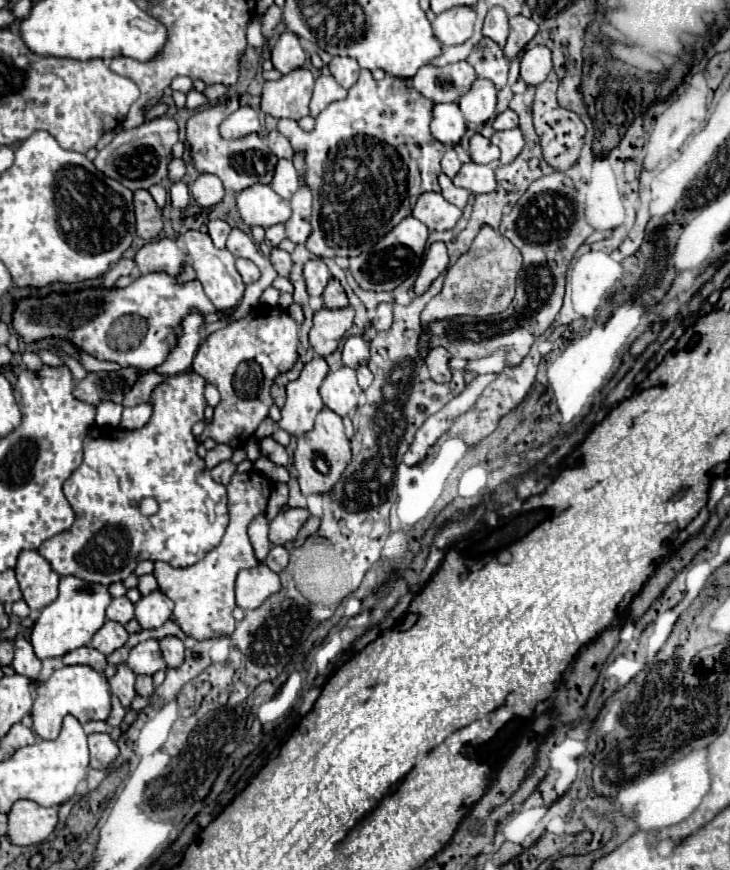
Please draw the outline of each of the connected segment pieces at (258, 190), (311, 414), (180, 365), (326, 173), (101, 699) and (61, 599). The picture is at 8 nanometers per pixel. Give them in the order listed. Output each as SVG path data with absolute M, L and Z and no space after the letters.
M270 185L248 187L248 191L238 193L238 211L246 225L250 227L272 227L278 223L286 223L292 215L290 203L280 199Z
M314 357L304 365L300 377L286 387L286 403L282 407L280 429L290 435L304 435L314 427L316 415L324 409L324 401L320 397L320 385L324 377L330 373L330 367L324 357Z
M190 311L182 321L182 331L178 335L176 347L168 353L166 361L154 367L154 373L160 375L178 375L192 367L192 359L200 347L204 329L204 315L198 311Z
M362 71L360 73L360 79L358 83L348 91L348 97L342 99L342 101L334 101L330 103L318 117L316 117L316 127L314 131L306 133L298 127L296 121L292 119L286 119L282 121L280 125L280 133L286 135L294 147L294 151L304 151L306 153L306 163L308 163L308 185L312 189L312 195L314 195L314 211L312 211L312 233L306 241L306 249L312 251L314 255L318 257L334 257L334 251L370 251L378 239L382 239L388 231L392 231L396 227L396 223L400 223L404 217L408 217L416 205L416 199L422 195L422 193L428 193L428 191L436 191L440 193L440 185L438 185L438 175L442 173L440 169L440 159L442 155L446 153L446 147L442 143L438 143L436 139L432 139L430 135L430 121L432 121L432 109L434 109L434 103L430 99L424 99L422 95L416 95L414 87L412 87L412 81L406 79L406 77L394 77L394 75L386 75L382 81L374 81L372 79L372 73L370 71Z
M60 667L50 679L42 681L36 689L36 699L32 707L34 733L42 739L56 739L62 729L62 719L66 715L74 715L82 725L90 721L106 721L112 711L112 693L108 687L108 677L92 667Z
M62 577L60 579L60 595L54 603L50 603L48 607L44 607L40 611L38 621L32 627L32 647L38 659L56 659L56 657L64 657L66 653L88 645L94 637L94 633L98 633L104 625L104 611L108 607L108 603L112 601L108 587L104 585L94 585L94 583L84 583L78 577Z

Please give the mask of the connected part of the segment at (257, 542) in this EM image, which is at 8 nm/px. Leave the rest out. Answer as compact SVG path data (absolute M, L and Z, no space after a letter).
M264 515L256 517L250 523L248 535L250 535L250 541L252 541L254 555L256 555L258 563L264 563L264 559L266 559L266 555L270 551L270 543L268 543L268 523L266 523L266 517Z

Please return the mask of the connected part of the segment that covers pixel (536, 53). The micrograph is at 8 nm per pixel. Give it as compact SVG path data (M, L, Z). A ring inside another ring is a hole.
M544 45L528 49L520 59L520 77L528 85L540 85L552 71L552 51Z

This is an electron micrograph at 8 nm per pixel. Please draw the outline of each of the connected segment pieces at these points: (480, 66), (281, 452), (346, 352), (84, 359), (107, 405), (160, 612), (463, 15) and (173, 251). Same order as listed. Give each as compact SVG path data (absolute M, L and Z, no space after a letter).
M482 37L482 41L470 53L468 63L476 69L476 75L480 79L490 79L496 89L502 89L506 85L508 59L504 57L504 51L490 39Z
M266 437L266 439L262 439L262 443L260 443L260 447L262 447L262 453L266 455L266 457L270 457L276 465L288 465L288 461L290 461L290 457L288 457L288 453L286 453L286 449L280 445L280 443L276 443L272 437Z
M348 337L346 343L344 343L344 349L342 349L342 363L346 367L360 367L360 365L366 365L370 359L370 353L368 353L368 343L364 337Z
M76 347L76 351L78 351L78 355L80 355L80 363L82 363L82 367L84 367L86 371L114 371L114 369L118 369L116 363L98 361L96 357L92 357L92 355L88 355L86 351L82 351L80 347Z
M104 401L96 407L96 423L100 427L118 427L120 423L120 415L122 415L124 407L112 401Z
M154 591L136 603L136 621L142 629L158 629L172 619L172 611L174 603L162 591Z
M454 7L452 11L444 11L444 15L438 15L432 27L436 37L446 47L450 47L450 45L460 45L472 37L474 19L476 19L474 7Z
M158 239L140 247L134 261L142 275L146 273L176 275L176 271L180 271L182 263L186 261L186 255L178 249L178 245L172 239Z

